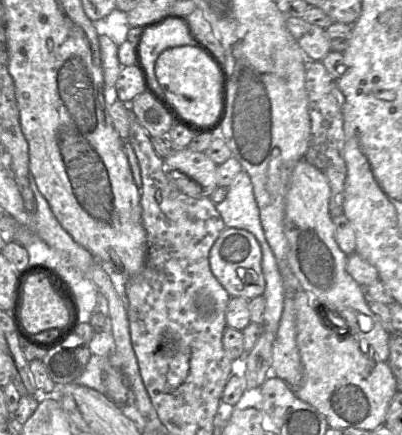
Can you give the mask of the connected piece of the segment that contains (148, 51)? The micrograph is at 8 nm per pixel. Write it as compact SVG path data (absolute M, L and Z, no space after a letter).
M168 19L162 24L148 27L143 31L140 42L141 60L152 86L157 91L161 91L155 75L158 56L168 48L182 45L192 45L192 40L183 22L178 19Z

